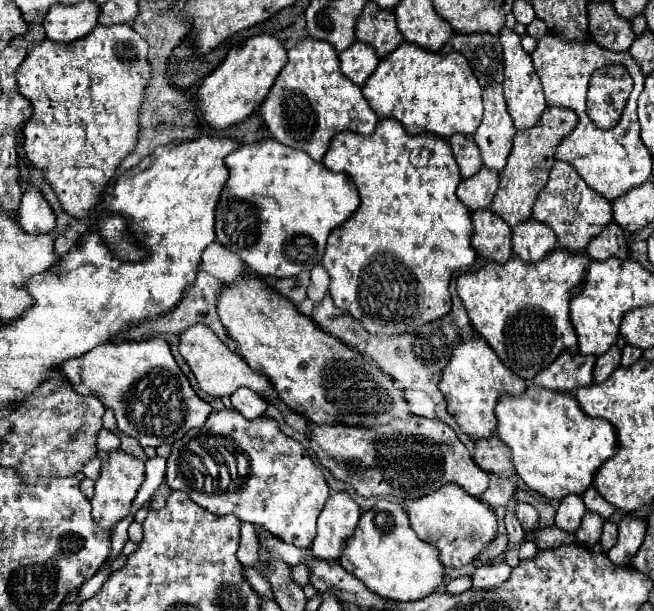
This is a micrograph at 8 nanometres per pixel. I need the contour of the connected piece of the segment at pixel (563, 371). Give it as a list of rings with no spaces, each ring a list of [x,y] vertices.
[[[562,352],[546,370],[542,370],[538,376],[534,376],[532,384],[574,396],[576,388],[592,384],[594,362],[596,362],[594,356]]]

